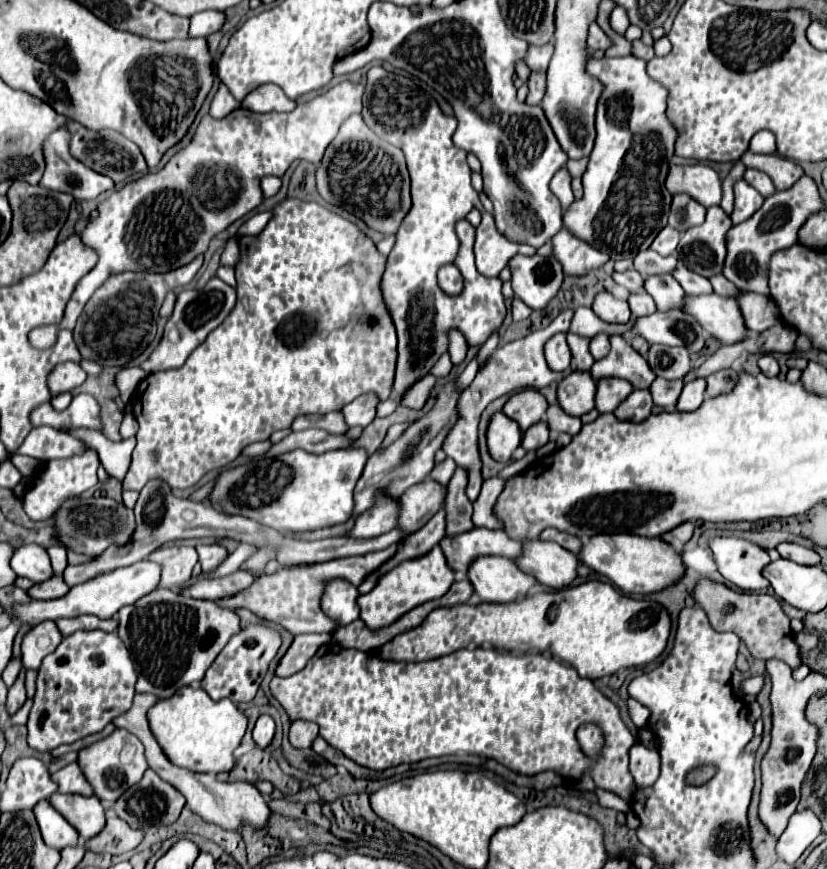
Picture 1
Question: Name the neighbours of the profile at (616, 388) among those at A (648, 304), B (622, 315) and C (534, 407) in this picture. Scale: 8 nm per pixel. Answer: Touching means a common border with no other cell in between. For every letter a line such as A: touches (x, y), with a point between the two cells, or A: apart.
A: apart
B: apart
C: apart

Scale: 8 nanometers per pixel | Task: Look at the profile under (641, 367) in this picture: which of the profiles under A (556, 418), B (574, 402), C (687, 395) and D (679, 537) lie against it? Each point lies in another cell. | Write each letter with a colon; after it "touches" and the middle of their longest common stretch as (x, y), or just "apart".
A: apart
B: touches (591, 376)
C: apart
D: apart

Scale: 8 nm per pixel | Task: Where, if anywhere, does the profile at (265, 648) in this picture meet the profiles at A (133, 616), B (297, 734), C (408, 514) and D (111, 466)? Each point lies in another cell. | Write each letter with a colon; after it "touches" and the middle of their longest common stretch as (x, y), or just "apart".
A: touches (219, 653)
B: apart
C: apart
D: apart

